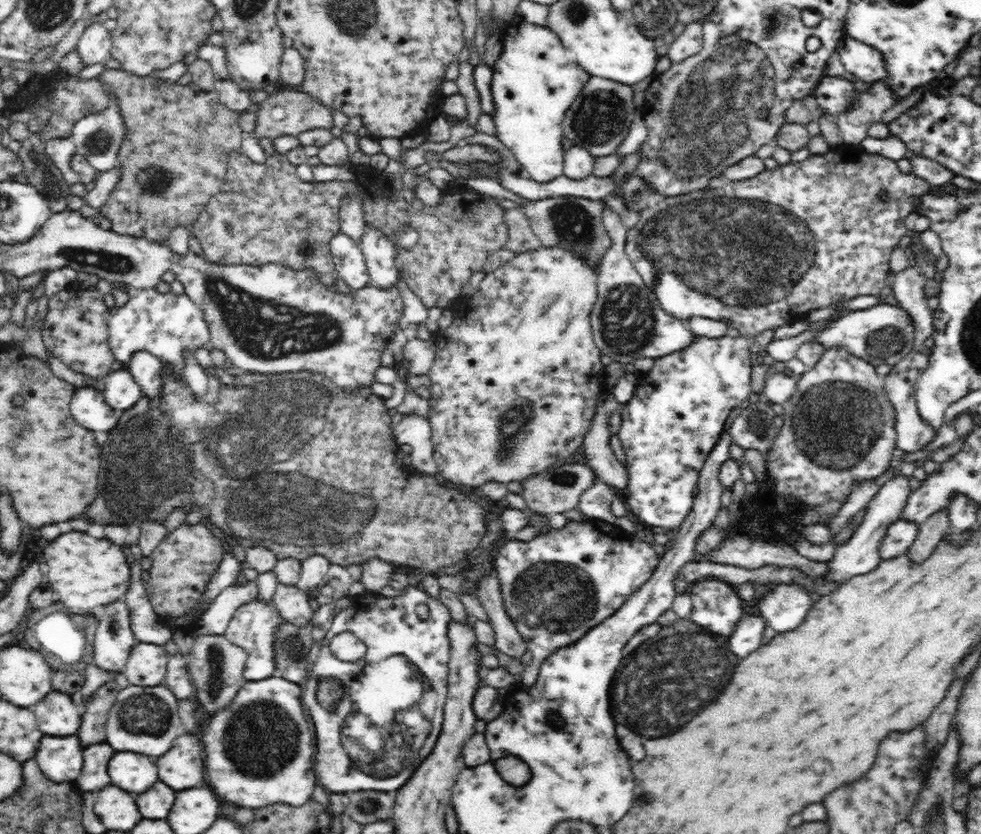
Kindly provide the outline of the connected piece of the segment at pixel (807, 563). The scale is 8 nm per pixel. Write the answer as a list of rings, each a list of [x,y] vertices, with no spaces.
[[[745,536],[731,537],[726,540],[722,546],[712,549],[706,556],[696,554],[694,561],[712,561],[726,564],[733,564],[734,566],[742,567],[743,569],[755,569],[766,565],[780,565],[782,567],[790,567],[800,569],[806,575],[812,577],[823,577],[828,573],[828,562],[812,561],[806,556],[798,553],[798,551],[783,544],[783,542],[765,542],[765,540],[749,540]]]

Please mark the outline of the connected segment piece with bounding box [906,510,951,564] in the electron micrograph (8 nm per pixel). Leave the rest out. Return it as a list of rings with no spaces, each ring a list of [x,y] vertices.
[[[945,510],[932,514],[922,524],[919,524],[916,540],[906,552],[911,562],[913,564],[924,562],[936,550],[936,546],[950,528],[949,513]]]

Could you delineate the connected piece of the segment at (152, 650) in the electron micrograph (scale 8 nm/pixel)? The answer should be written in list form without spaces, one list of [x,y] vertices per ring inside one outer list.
[[[138,642],[121,673],[130,685],[159,686],[167,674],[168,654],[163,646]]]

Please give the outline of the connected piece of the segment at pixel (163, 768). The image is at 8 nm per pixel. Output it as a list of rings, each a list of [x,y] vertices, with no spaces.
[[[196,734],[176,738],[172,750],[158,758],[158,776],[174,790],[196,788],[204,784],[204,748]]]

